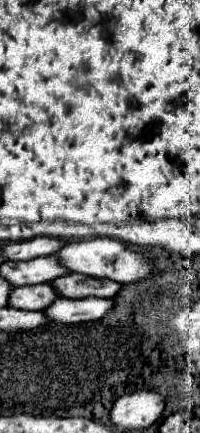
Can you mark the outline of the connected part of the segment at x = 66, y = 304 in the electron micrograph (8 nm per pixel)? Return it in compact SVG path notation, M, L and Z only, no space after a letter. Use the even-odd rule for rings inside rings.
M56 298L52 306L44 308L44 314L50 322L58 324L80 324L80 322L92 322L102 318L106 312L110 312L112 300L100 300L100 298L82 298L82 300L70 300L70 298Z

